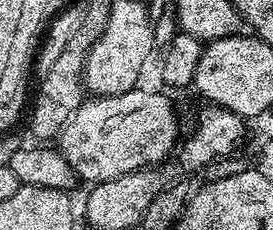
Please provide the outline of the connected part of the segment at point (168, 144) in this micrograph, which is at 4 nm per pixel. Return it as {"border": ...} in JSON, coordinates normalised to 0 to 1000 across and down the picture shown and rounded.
{"border":[[[505,374],[432,417],[341,417],[300,443],[289,478],[275,478],[260,530],[245,530],[216,596],[216,657],[256,713],[275,770],[326,783],[330,804],[374,800],[451,757],[505,748],[513,730],[586,717],[615,678],[623,691],[656,626],[648,487],[597,404],[527,400],[524,383]]]}

